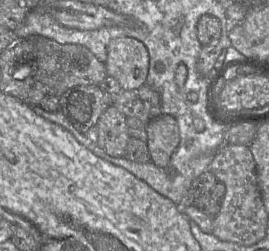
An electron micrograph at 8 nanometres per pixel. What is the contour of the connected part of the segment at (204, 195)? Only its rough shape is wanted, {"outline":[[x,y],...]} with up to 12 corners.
{"outline":[[208,169],[193,181],[186,204],[210,217],[220,211],[224,183]]}

